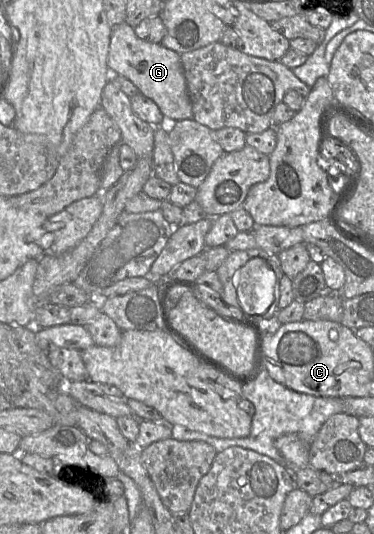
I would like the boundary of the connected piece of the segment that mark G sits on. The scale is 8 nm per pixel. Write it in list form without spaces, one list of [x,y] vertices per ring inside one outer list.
[[[123,22],[112,25],[107,64],[119,75],[133,82],[144,96],[152,99],[165,118],[175,121],[193,118],[192,104],[179,53],[164,47],[161,43],[140,39],[134,28]]]

